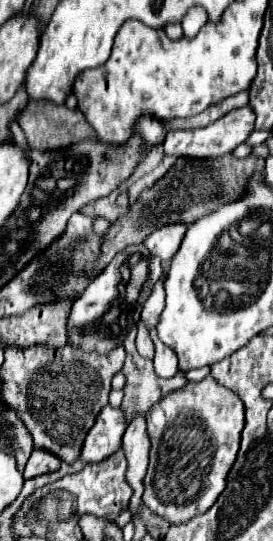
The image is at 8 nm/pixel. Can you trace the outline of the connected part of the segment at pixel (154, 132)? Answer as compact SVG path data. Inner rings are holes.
M143 116L143 118L137 120L137 124L133 126L133 134L139 134L143 140L153 140L153 144L155 144L155 142L161 144L167 132L161 128L161 122L159 122L159 120L155 120L153 116L151 116L151 118Z

